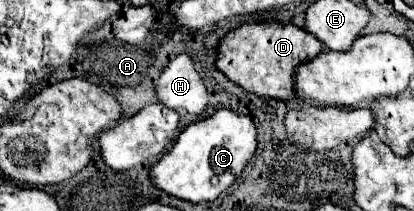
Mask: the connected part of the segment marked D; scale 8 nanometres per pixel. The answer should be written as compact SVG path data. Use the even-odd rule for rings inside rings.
M280 22L244 24L238 30L230 32L220 42L220 54L216 66L232 82L240 84L246 92L274 100L290 100L296 96L294 76L298 66L316 58L324 50L326 50L324 44L316 36L312 36L304 28L298 28L296 24L280 24Z

